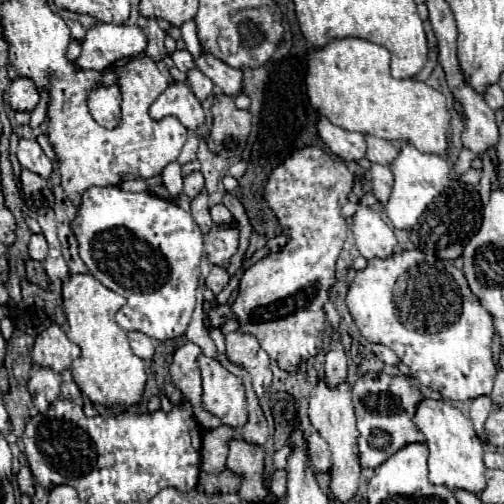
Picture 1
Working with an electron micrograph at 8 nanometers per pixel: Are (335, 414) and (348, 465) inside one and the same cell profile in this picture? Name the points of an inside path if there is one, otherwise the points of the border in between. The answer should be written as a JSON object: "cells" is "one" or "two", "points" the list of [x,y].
{"cells":"one","points":[[338,440]]}

